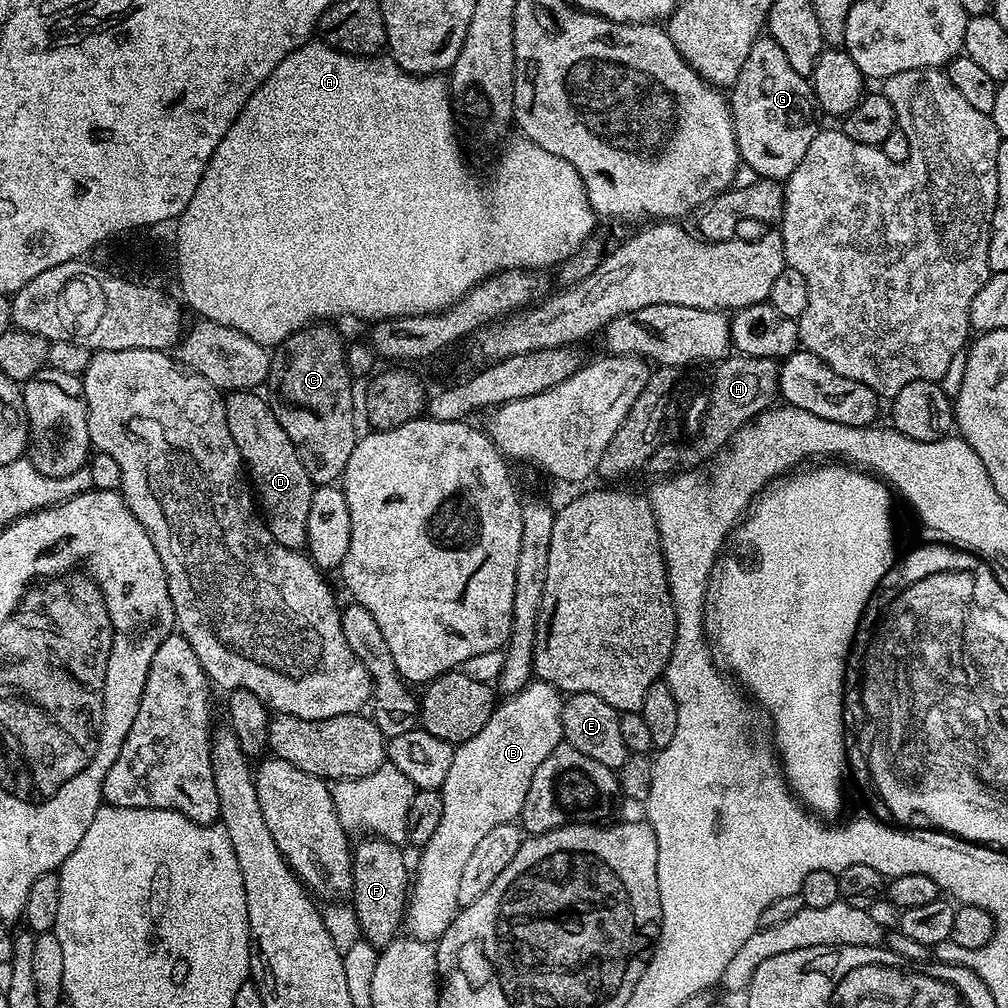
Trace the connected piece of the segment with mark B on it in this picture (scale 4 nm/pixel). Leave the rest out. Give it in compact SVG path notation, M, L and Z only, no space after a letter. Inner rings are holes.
M530 682L521 692L511 693L505 702L497 703L490 714L490 722L474 734L465 744L459 745L452 753L450 774L439 789L442 798L442 822L438 822L438 831L430 837L430 842L419 849L420 861L414 864L414 879L410 884L410 895L406 903L406 932L409 937L427 942L439 941L456 916L458 902L458 882L462 878L462 869L470 858L470 853L494 830L494 826L513 823L519 817L526 802L526 790L530 790L530 778L534 770L546 762L546 758L563 741L562 696L552 684Z

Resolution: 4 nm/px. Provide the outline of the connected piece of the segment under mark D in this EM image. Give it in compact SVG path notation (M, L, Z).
M252 390L229 392L224 396L226 410L226 426L230 426L230 438L234 438L234 446L238 446L238 454L244 459L246 475L254 489L262 519L267 524L274 542L287 548L303 549L308 543L306 536L306 518L310 518L310 502L314 485L310 474L306 474L306 466L302 466L302 458L298 458L298 450L294 442L290 442L290 434L282 430L278 418L274 418L274 410L268 405L263 395Z

